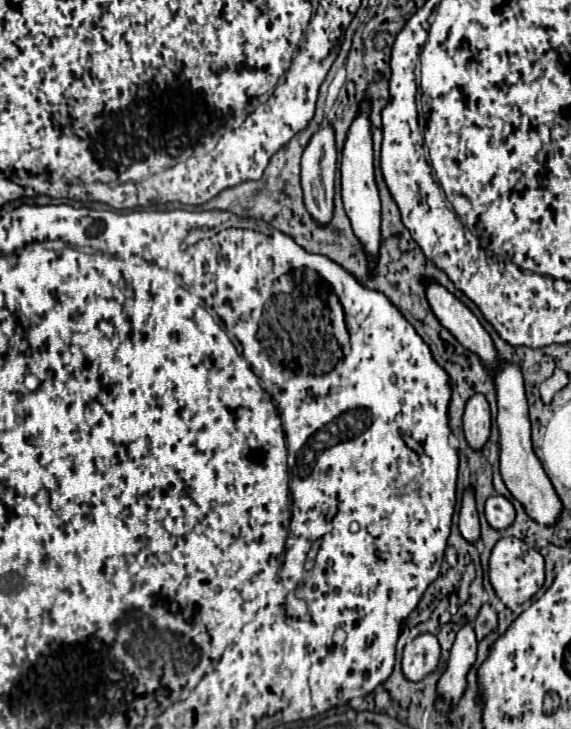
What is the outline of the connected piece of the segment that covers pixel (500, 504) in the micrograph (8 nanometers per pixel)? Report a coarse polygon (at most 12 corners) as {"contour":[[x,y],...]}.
{"contour":[[506,497],[486,501],[486,521],[502,531],[516,517],[514,505]]}

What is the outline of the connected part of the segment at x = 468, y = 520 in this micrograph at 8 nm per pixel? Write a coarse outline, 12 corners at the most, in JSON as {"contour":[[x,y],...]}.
{"contour":[[470,487],[462,497],[460,533],[480,541],[480,521]]}

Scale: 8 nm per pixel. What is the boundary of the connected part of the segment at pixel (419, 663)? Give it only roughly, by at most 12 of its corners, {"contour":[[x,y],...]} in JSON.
{"contour":[[420,633],[404,647],[402,671],[410,681],[432,673],[438,639]]}

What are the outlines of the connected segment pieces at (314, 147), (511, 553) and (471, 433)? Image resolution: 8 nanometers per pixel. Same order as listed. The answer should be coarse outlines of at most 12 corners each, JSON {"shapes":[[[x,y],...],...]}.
{"shapes":[[[324,123],[302,153],[306,209],[332,217],[336,157]],[[514,537],[490,557],[490,583],[508,607],[544,585],[544,557]],[[474,395],[464,409],[464,435],[474,451],[490,439],[490,407]]]}

